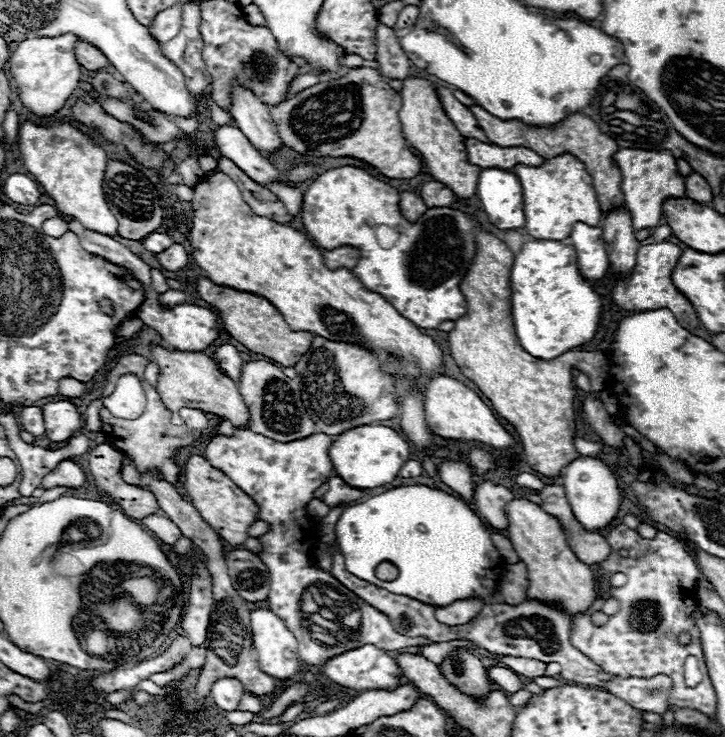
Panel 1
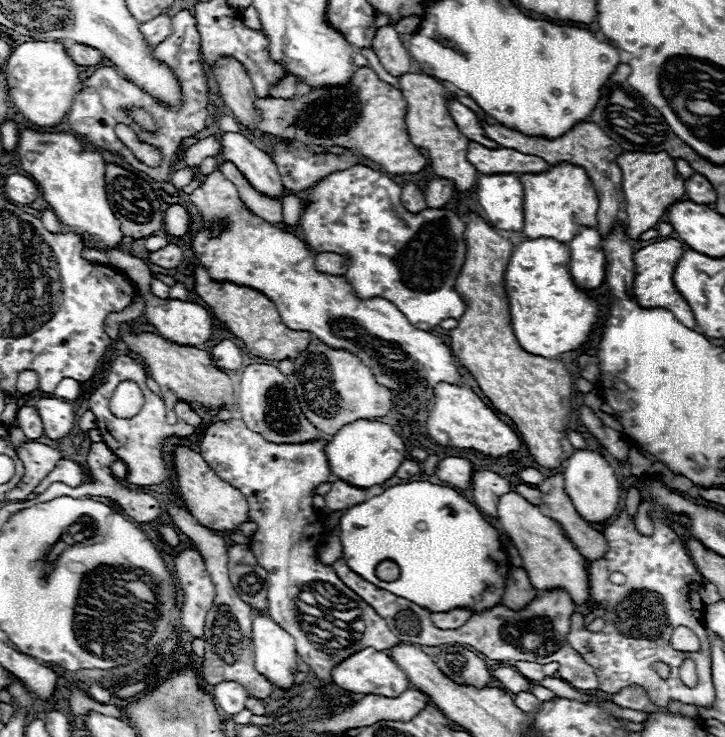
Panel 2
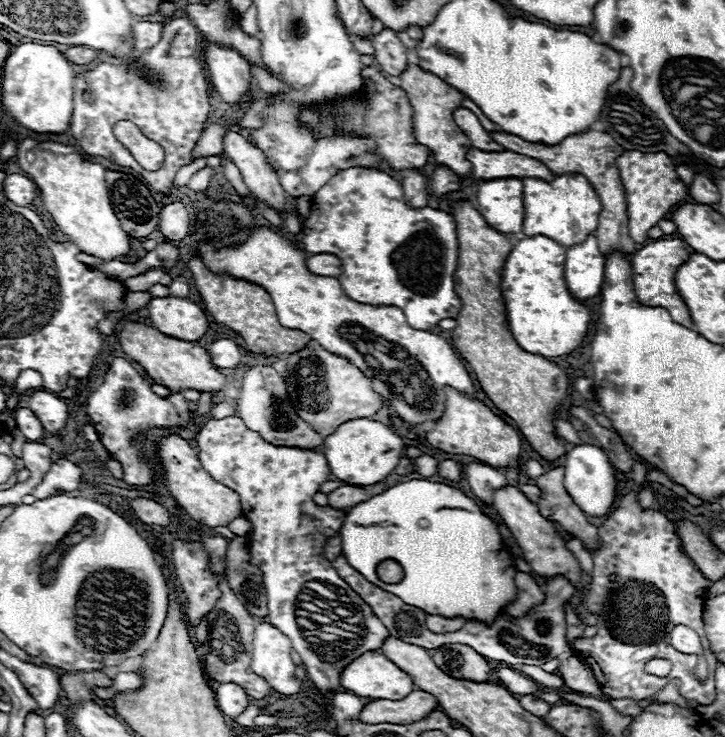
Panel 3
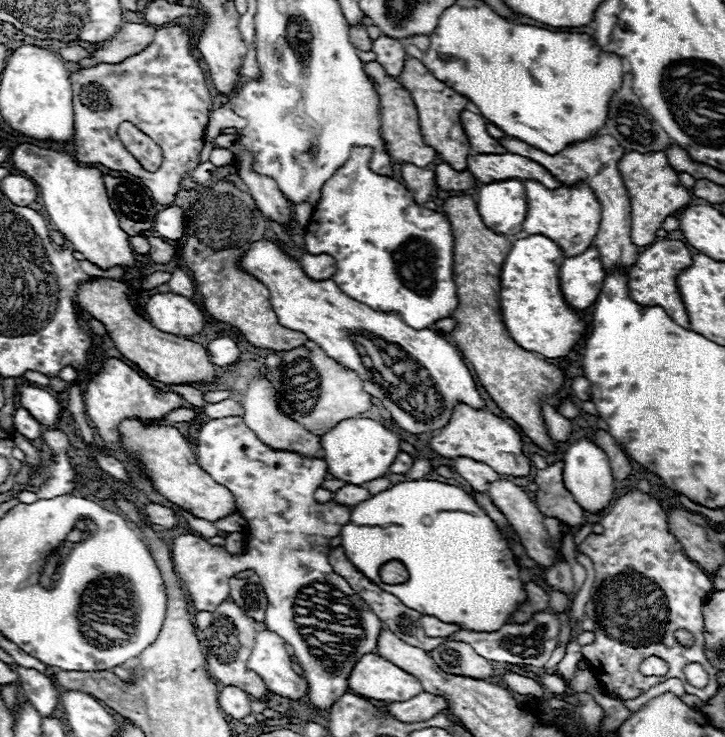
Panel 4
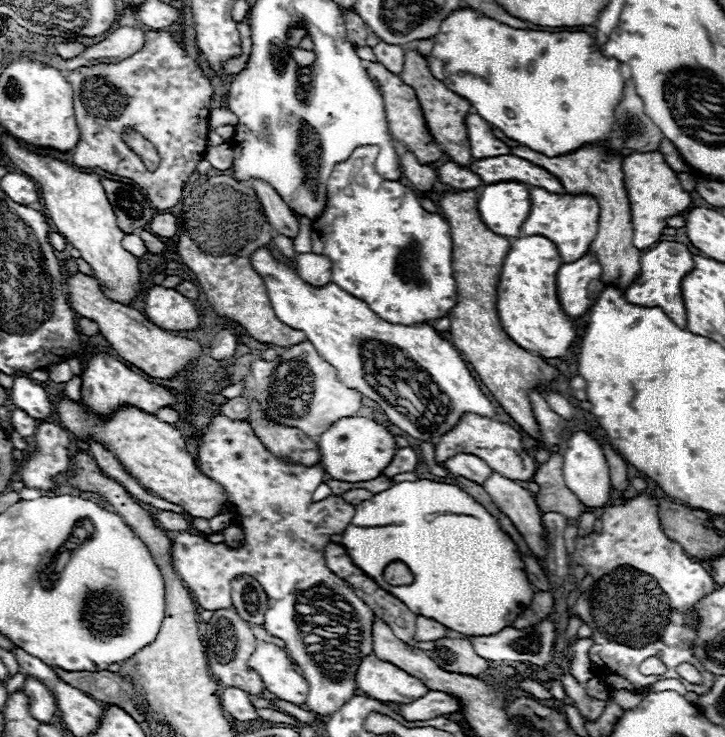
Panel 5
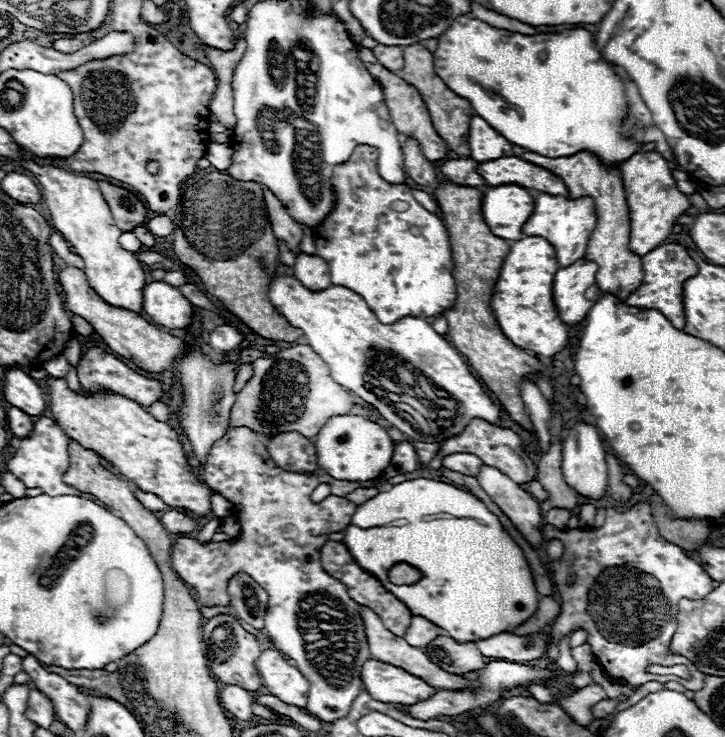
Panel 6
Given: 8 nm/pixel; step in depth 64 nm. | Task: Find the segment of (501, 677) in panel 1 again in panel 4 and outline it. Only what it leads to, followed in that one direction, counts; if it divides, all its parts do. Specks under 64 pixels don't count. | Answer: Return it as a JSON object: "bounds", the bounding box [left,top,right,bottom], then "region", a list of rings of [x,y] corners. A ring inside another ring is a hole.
{"bounds":[502,672,544,698],"region":[[[504,672],[504,676],[502,676],[502,680],[508,684],[508,688],[512,690],[512,692],[518,692],[518,694],[524,694],[524,696],[528,696],[528,694],[532,694],[534,698],[542,698],[544,696],[544,688],[542,688],[542,684],[538,684],[536,680],[532,680],[532,678],[526,678],[526,676],[520,676],[520,674],[516,674],[516,672]]]}

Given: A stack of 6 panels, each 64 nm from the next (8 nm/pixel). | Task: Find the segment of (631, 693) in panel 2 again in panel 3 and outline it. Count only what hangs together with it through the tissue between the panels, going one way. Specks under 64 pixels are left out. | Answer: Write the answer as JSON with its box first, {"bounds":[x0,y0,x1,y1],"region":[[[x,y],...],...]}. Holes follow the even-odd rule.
{"bounds":[612,698,644,716],"region":[[[618,698],[618,700],[612,700],[614,708],[618,708],[624,714],[632,714],[632,716],[636,716],[636,714],[640,714],[644,710],[644,708],[638,706],[638,702],[640,700],[634,700],[634,698]]]}

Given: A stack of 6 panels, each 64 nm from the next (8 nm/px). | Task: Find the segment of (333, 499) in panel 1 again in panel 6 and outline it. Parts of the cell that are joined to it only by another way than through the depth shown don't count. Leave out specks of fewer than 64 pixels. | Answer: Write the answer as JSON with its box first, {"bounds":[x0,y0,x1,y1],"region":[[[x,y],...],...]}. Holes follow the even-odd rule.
{"bounds":[346,488,378,504],"region":[[[356,488],[354,492],[346,494],[346,498],[348,498],[350,502],[354,502],[354,504],[362,504],[362,502],[366,502],[368,498],[372,498],[372,496],[376,496],[376,494],[378,494],[376,488]]]}

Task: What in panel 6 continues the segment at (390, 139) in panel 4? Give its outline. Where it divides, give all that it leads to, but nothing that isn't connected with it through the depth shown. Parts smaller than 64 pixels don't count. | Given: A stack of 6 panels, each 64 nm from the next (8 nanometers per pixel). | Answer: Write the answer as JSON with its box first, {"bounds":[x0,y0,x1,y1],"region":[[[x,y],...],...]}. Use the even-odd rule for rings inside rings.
{"bounds":[366,64,446,162],"region":[[[366,64],[368,72],[372,74],[372,78],[382,86],[382,92],[384,92],[384,102],[390,110],[390,118],[392,118],[392,124],[394,128],[404,134],[404,136],[410,136],[418,142],[422,154],[426,160],[430,162],[436,162],[436,160],[442,160],[446,156],[446,142],[436,134],[432,122],[430,122],[430,116],[428,116],[428,110],[418,94],[418,90],[410,84],[406,84],[402,78],[398,78],[394,72],[386,70],[382,64]]]}

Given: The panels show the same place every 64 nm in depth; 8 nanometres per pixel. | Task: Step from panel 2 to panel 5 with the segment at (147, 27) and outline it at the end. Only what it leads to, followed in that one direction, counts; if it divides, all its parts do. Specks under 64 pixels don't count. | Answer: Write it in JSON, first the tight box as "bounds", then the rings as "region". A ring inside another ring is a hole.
{"bounds":[48,26,144,72],"region":[[[122,26],[110,32],[100,44],[86,48],[84,54],[72,60],[64,60],[58,54],[52,54],[48,62],[66,72],[66,70],[76,70],[80,66],[96,66],[98,62],[120,62],[136,54],[142,46],[144,46],[144,30]]]}

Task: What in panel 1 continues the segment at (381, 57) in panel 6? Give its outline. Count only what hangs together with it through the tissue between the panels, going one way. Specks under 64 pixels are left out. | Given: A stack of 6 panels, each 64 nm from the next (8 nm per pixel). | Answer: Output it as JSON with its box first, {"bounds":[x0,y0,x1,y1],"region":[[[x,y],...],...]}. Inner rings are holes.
{"bounds":[376,24,410,80],"region":[[[380,24],[376,26],[376,62],[378,70],[384,78],[390,80],[404,80],[410,74],[410,62],[398,42],[398,36],[394,34],[394,28]]]}

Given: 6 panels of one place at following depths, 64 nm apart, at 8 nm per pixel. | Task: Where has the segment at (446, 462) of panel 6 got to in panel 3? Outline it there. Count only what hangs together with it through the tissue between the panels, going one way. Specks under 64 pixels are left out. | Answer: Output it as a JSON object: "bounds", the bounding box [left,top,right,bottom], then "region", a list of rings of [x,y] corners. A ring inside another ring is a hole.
{"bounds":[464,464,508,508],"region":[[[466,464],[464,476],[466,476],[474,496],[478,498],[478,502],[484,506],[490,506],[490,508],[494,504],[492,502],[494,492],[508,486],[508,480],[502,472],[498,472],[496,468],[490,468],[490,466],[482,466],[482,464]]]}

